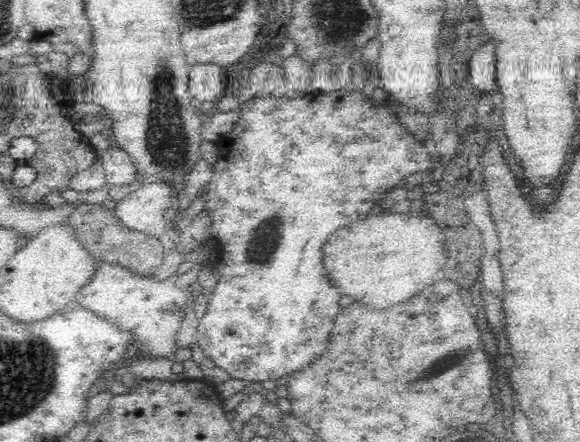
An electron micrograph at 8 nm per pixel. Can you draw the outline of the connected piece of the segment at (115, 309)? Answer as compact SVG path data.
M106 261L98 262L98 265L99 269L90 285L86 285L75 299L86 309L94 309L94 313L106 315L110 317L110 321L118 321L119 327L124 330L134 330L136 341L133 354L168 358L177 348L175 338L182 325L184 309L190 296L187 289L182 291L175 286L177 275L159 281L152 276L136 275L120 265L111 265Z

